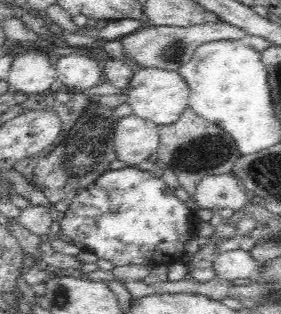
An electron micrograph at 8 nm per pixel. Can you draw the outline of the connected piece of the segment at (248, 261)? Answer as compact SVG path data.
M236 249L216 255L214 272L220 280L231 282L232 280L250 280L259 270L261 262L257 262L250 251Z

